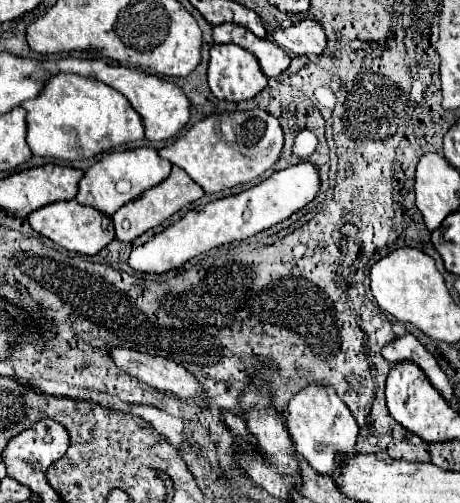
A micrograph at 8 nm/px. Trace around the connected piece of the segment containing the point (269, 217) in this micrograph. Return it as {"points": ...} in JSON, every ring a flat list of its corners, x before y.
{"points":[[301,162,285,170,279,170,253,188,189,210,179,222,155,234,143,246,133,248,129,256,129,266,139,272,167,272,179,268,197,254,203,254,211,248,235,240,245,240,261,230,275,226,277,222,289,218,293,212,307,206,317,196,317,190,319,190,319,174,315,164]]}

